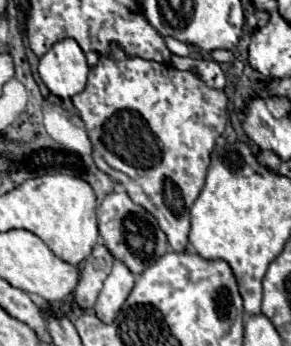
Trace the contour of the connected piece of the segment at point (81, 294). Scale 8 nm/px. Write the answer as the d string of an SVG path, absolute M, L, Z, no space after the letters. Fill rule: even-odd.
M98 244L92 250L92 254L86 258L82 268L82 278L74 290L74 302L82 310L90 310L96 304L96 298L102 290L106 276L110 274L112 264L114 264L114 256L102 244Z

